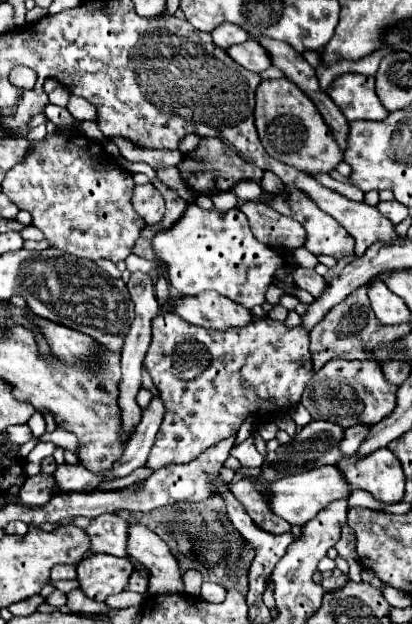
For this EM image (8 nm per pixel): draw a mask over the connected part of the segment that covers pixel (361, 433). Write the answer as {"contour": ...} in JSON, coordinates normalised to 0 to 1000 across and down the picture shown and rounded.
{"contour":[[[867,678],[867,681],[847,684],[847,688],[837,688],[833,726],[837,726],[837,729],[857,729],[857,726],[867,726],[871,713],[876,713],[876,710],[891,704],[896,691],[900,691],[900,684],[891,684],[891,681],[881,684],[881,678]]]}

